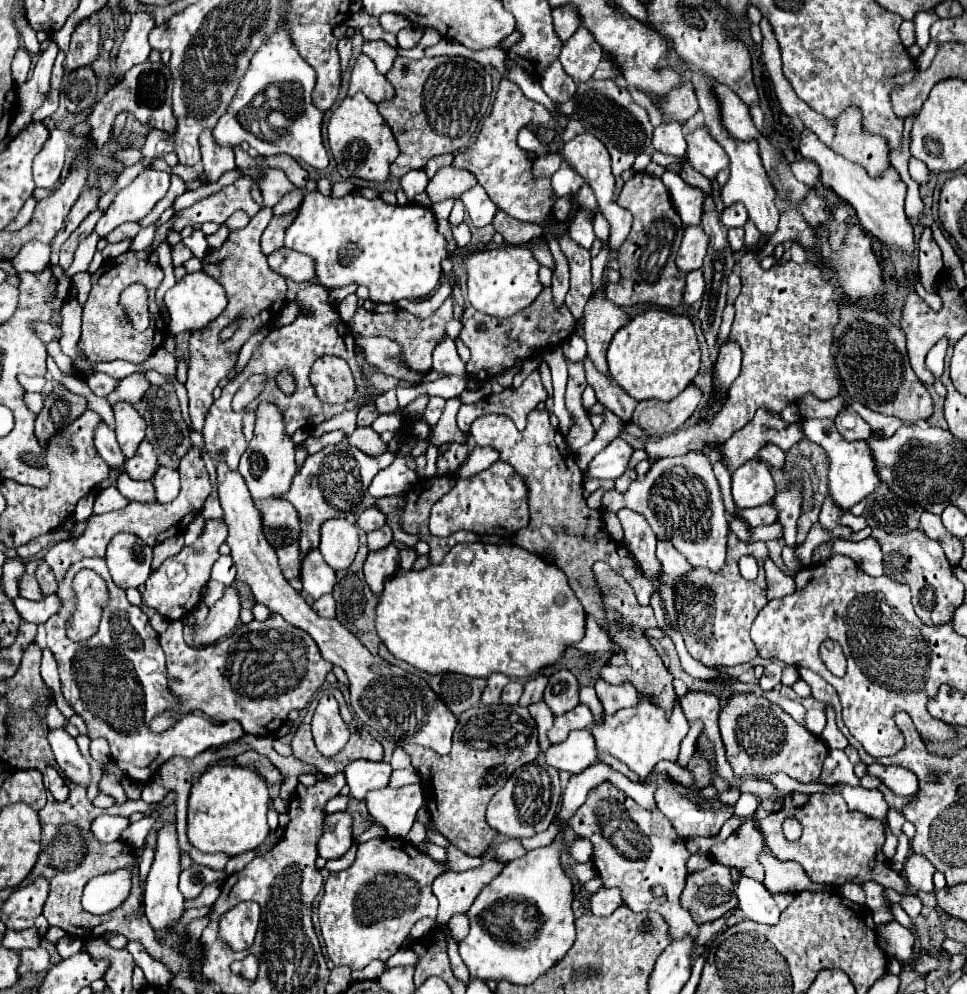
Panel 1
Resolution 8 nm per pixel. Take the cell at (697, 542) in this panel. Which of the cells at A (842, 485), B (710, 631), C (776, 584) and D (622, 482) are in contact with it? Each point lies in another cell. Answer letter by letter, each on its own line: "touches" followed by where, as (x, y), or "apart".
A: apart
B: touches (725, 559)
C: apart
D: touches (627, 489)

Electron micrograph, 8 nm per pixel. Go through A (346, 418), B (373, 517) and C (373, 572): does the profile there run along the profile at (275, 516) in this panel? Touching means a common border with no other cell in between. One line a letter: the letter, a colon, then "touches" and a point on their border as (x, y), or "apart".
A: apart
B: apart
C: apart

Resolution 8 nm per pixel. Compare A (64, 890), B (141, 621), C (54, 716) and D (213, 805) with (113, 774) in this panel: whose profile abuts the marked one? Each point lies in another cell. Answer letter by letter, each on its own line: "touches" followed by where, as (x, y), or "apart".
A: touches (120, 804)
B: touches (118, 767)
C: apart
D: apart

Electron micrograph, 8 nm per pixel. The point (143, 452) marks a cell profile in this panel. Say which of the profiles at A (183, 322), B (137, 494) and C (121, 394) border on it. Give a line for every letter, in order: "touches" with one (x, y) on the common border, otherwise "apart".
A: apart
B: touches (137, 479)
C: apart

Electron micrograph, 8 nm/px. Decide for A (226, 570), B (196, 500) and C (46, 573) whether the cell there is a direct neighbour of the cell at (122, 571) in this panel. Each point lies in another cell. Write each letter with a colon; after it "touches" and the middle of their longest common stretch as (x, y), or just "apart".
A: apart
B: touches (128, 532)
C: apart

